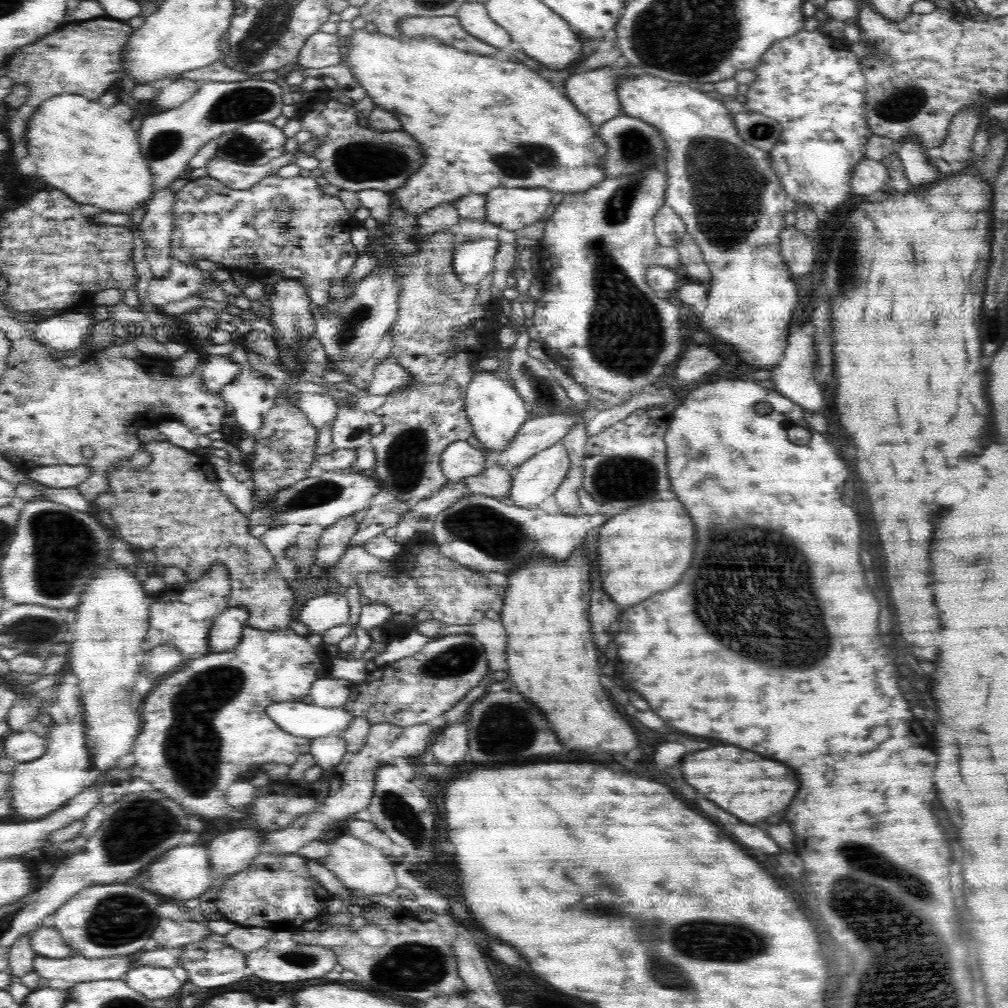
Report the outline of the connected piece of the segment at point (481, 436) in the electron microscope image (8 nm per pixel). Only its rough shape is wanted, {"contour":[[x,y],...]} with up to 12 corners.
{"contour":[[475,372],[467,418],[483,450],[501,451],[530,418],[513,385]]}

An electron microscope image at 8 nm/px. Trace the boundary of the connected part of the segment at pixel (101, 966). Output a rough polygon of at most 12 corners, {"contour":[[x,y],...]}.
{"contour":[[138,954],[108,958],[37,955],[34,971],[74,984],[120,979]]}

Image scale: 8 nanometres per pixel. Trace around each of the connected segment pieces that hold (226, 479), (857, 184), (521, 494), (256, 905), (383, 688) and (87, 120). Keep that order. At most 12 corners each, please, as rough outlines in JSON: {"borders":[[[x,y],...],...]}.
{"borders":[[[204,454],[215,468],[220,490],[249,515],[256,506],[250,483],[230,473],[228,460]],[[864,158],[852,172],[851,192],[891,192],[882,161]],[[560,441],[520,464],[504,501],[540,507],[570,466]],[[258,853],[215,899],[236,925],[292,934],[332,895],[300,854]],[[470,634],[349,684],[343,707],[370,726],[434,723],[486,676]],[[62,93],[26,125],[40,174],[80,204],[152,198],[139,133]]]}

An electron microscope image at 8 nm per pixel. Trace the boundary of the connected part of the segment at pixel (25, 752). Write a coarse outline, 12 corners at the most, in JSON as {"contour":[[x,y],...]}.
{"contour":[[33,731],[4,737],[4,753],[16,763],[41,758],[47,740]]}

